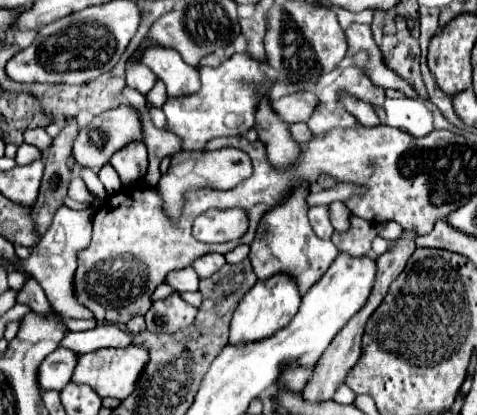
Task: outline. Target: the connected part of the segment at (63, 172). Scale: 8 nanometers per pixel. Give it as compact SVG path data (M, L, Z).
M66 118L60 136L54 138L52 148L44 156L44 166L46 166L44 178L42 178L38 200L32 206L34 226L40 236L48 230L56 210L62 206L62 202L66 198L66 188L68 188L68 182L72 180L66 160L72 152L72 142L74 142L76 134L78 134L76 118Z

